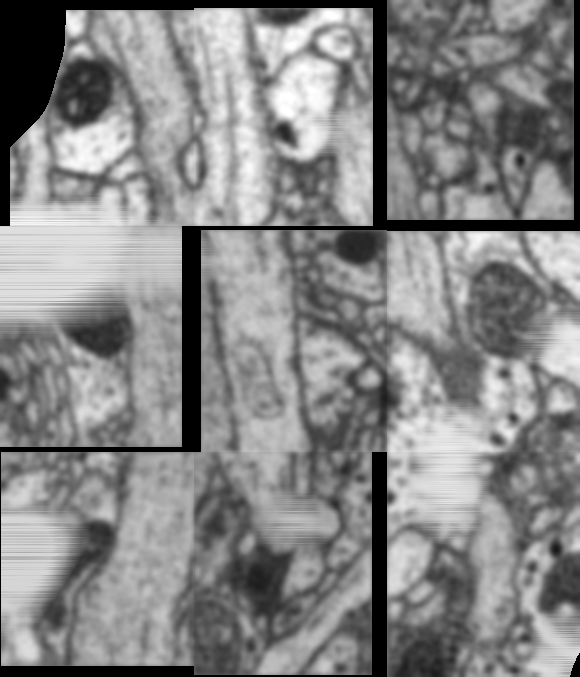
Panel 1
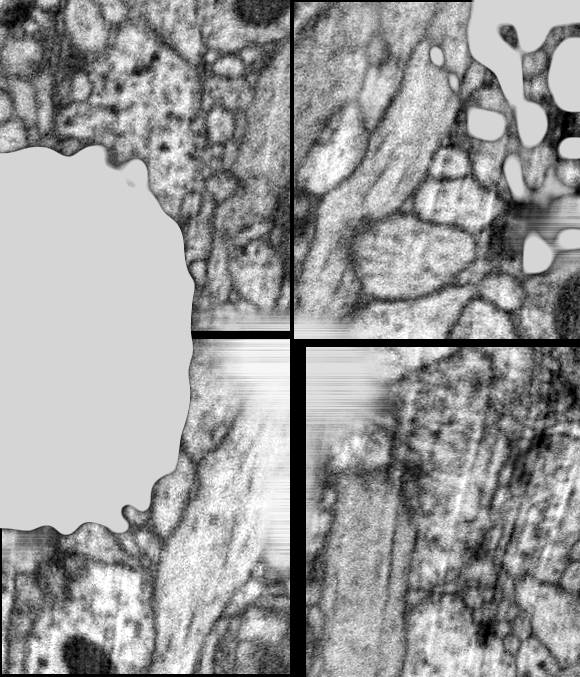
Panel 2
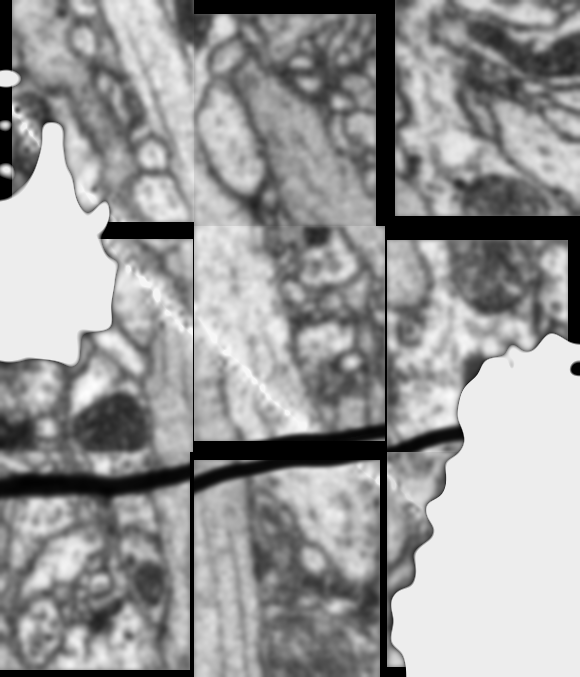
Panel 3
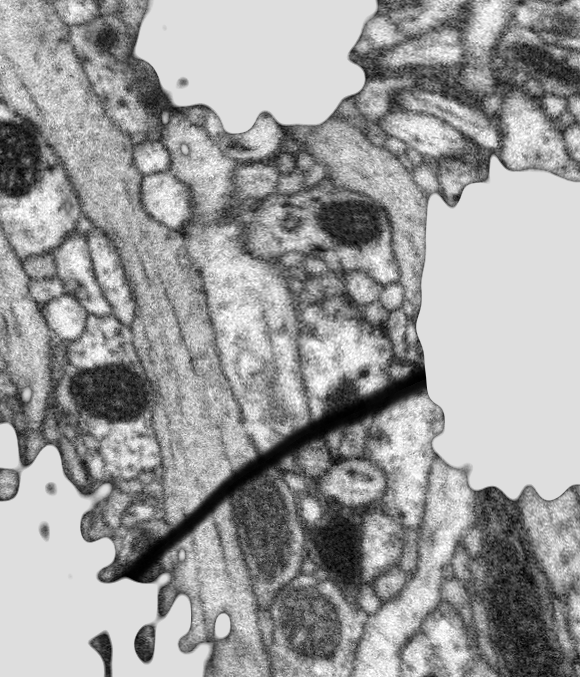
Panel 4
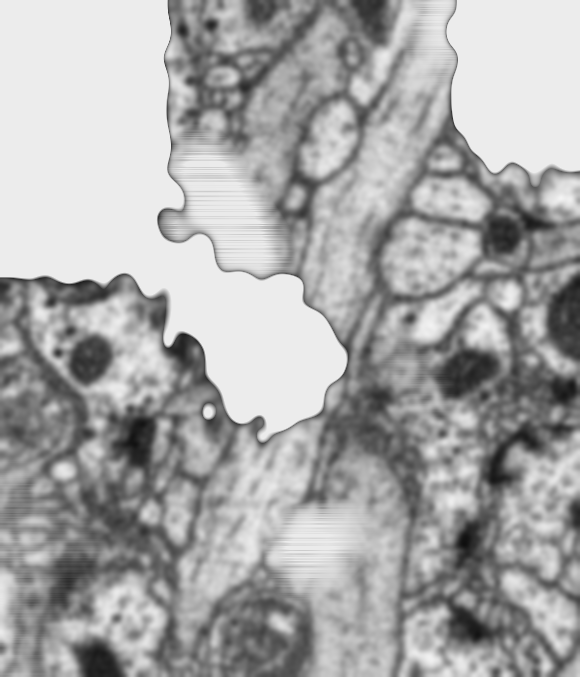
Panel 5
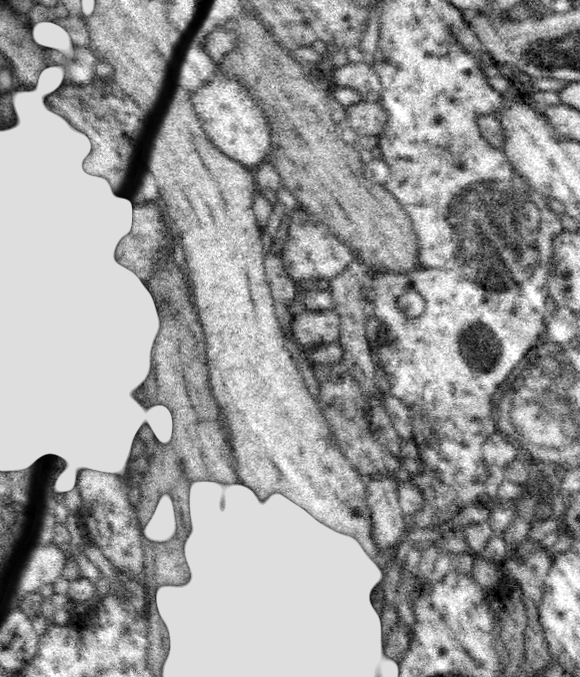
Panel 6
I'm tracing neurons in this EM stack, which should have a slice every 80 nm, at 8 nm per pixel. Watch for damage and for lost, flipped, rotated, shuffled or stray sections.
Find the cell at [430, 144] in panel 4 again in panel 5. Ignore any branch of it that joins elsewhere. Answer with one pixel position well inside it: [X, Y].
[211, 123]

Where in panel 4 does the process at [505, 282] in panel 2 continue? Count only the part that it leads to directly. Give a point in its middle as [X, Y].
[66, 318]

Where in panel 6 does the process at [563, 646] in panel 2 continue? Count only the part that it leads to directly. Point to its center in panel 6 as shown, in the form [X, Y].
[38, 564]

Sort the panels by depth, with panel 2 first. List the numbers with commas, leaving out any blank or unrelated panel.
2, 5, 6, 3, 1, 4

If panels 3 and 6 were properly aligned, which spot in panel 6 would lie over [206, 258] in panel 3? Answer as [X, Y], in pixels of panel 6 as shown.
[196, 233]

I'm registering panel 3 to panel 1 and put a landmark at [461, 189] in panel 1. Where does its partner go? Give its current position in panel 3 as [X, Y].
[425, 134]

